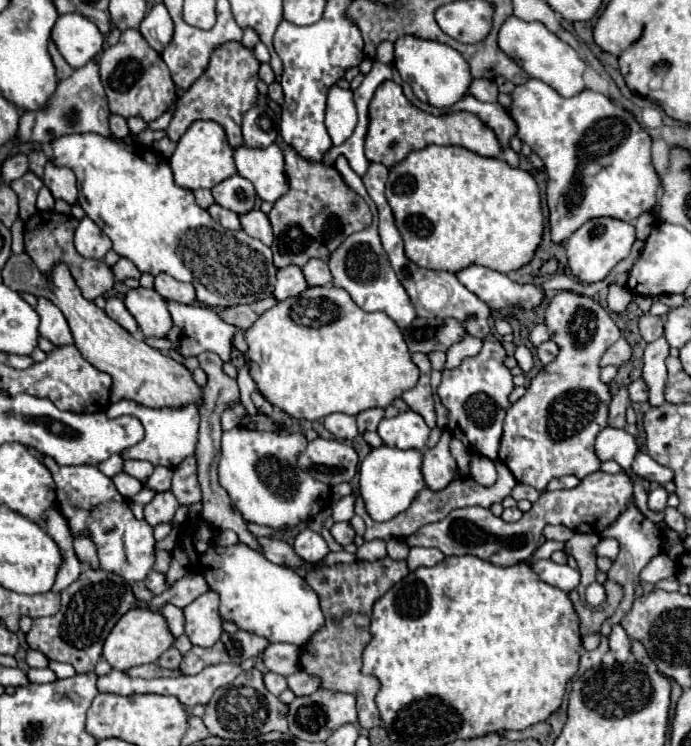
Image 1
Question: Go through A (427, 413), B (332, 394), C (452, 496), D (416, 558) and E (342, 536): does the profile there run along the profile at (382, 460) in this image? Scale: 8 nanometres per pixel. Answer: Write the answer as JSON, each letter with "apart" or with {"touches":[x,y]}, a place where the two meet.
{"A":"apart","B":"apart","C":{"touches":[392,517]},"D":"apart","E":"apart"}

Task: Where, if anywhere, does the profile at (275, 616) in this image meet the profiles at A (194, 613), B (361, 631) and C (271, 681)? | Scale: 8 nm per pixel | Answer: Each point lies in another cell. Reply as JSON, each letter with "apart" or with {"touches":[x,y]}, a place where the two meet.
{"A":{"touches":[218,602]},"B":{"touches":[319,607]},"C":"apart"}

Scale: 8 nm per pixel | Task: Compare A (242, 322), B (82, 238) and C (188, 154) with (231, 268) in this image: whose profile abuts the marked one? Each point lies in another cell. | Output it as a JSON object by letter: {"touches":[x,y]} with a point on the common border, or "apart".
{"A":{"touches":[234,305]},"B":{"touches":[101,229]},"C":{"touches":[175,180]}}

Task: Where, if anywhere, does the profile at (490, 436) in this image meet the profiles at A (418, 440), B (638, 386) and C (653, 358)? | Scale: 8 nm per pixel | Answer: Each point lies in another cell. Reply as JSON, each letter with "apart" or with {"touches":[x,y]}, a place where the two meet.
{"A":"apart","B":"apart","C":"apart"}

